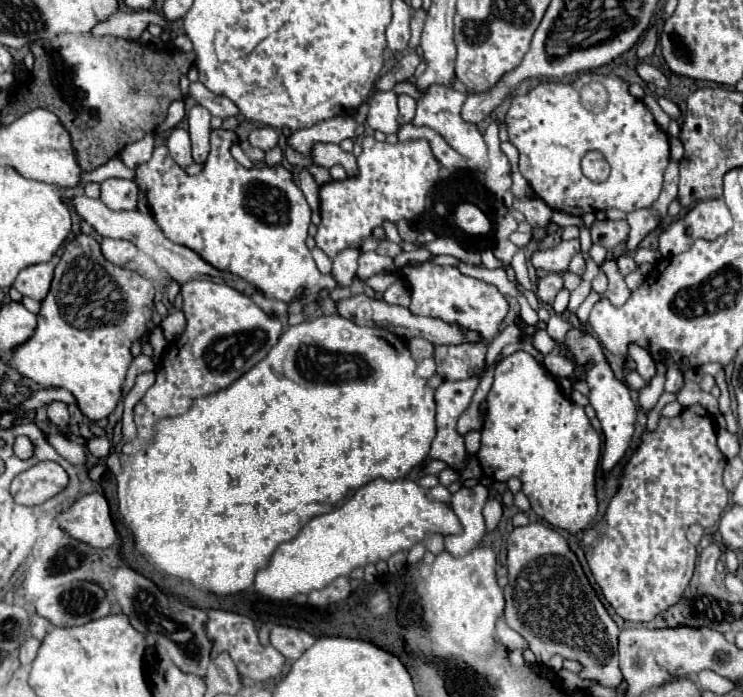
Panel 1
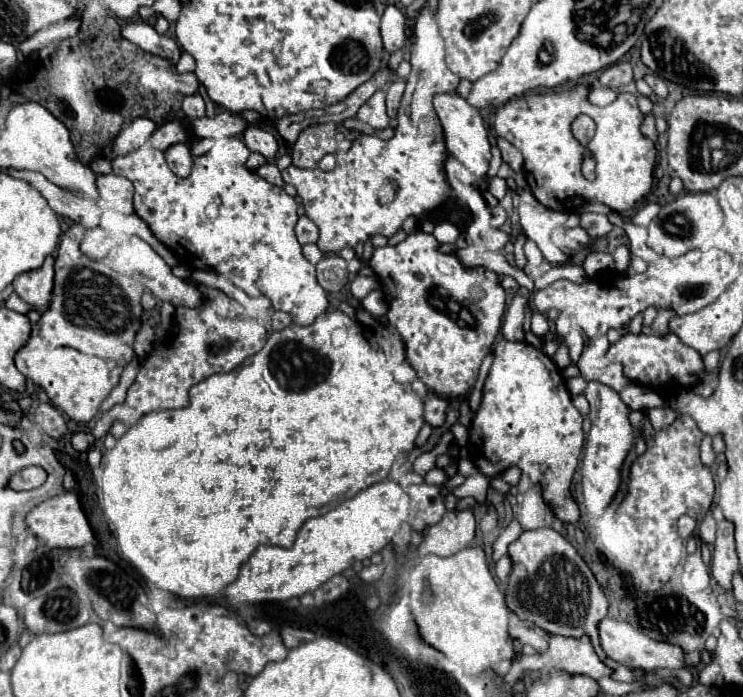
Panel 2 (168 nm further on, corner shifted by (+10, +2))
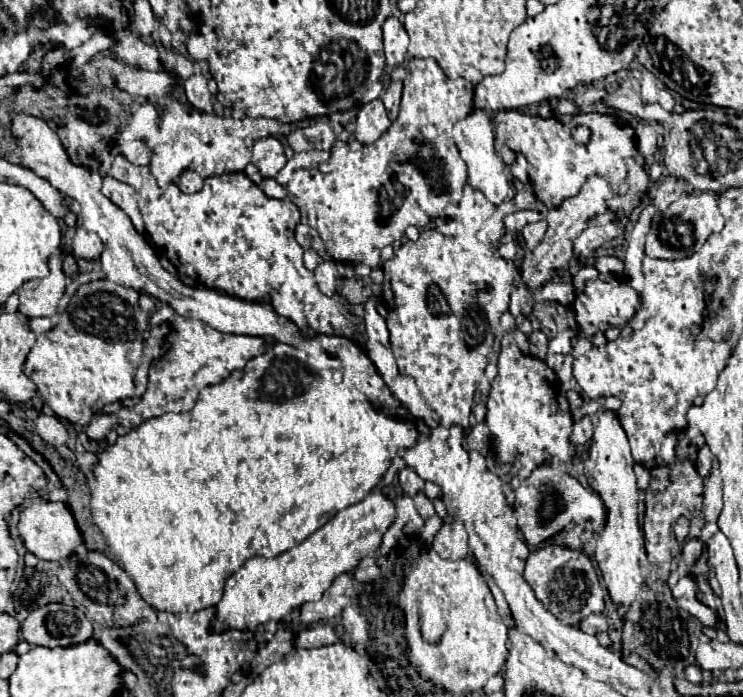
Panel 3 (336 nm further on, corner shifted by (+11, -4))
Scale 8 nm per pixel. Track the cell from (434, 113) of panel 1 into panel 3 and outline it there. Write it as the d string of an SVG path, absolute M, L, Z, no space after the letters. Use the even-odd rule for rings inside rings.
M476 108L472 114L468 114L464 120L460 120L454 126L454 142L460 152L462 162L466 166L468 184L472 186L472 190L480 190L494 206L504 202L512 194L512 184L510 184L508 172L506 172L500 156L496 154L494 128L492 128L492 122L488 120L488 116L484 114L484 110Z

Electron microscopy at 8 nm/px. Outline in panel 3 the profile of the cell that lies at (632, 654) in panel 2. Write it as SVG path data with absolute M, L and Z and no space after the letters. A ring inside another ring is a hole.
M592 614L592 616L586 616L584 620L580 620L578 628L584 632L590 632L590 634L598 634L608 628L608 620L602 614Z

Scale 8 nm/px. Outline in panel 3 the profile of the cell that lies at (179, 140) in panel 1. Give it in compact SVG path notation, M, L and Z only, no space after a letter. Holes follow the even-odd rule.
M182 170L174 184L180 188L180 192L196 192L202 186L202 178L192 170Z

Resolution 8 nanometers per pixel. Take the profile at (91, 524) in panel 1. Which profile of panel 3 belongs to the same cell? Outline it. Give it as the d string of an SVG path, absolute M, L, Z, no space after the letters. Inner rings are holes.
M34 500L30 504L20 506L18 516L16 516L16 522L14 522L14 530L16 530L16 536L20 538L24 550L30 556L38 558L38 560L64 562L74 552L74 548L80 542L80 534L76 530L74 520L66 512L66 508L62 504L56 504L56 502Z

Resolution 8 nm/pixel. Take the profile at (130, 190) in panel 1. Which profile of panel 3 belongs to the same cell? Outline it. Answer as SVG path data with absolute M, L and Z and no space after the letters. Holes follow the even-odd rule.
M104 176L102 194L130 216L134 228L140 234L144 232L144 226L142 226L142 220L140 220L140 214L138 214L138 206L136 206L136 194L134 194L132 188L128 188L126 184L122 184L122 182L118 182L118 180L110 178L110 176Z

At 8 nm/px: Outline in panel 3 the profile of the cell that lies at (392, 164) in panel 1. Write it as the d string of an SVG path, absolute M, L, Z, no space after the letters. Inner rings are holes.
M410 60L406 64L406 78L402 102L396 120L376 142L350 152L340 148L334 160L334 170L322 174L316 168L296 170L286 184L288 194L296 196L304 208L308 226L320 234L326 252L338 262L358 262L370 268L380 266L380 250L392 246L404 236L408 226L424 228L436 216L454 216L462 192L468 186L466 170L452 144L452 128L474 108L474 88L466 80L450 80L434 60Z

